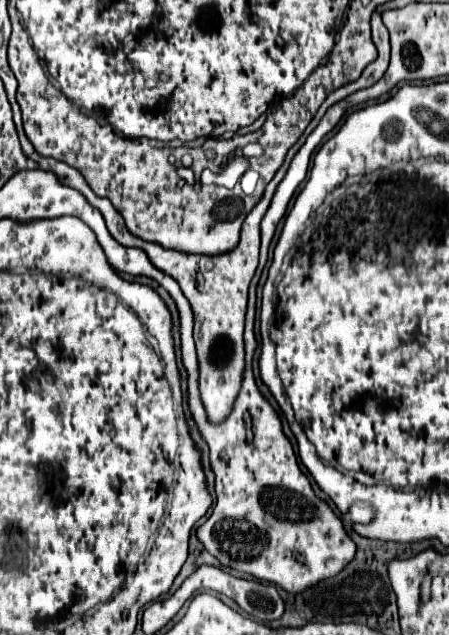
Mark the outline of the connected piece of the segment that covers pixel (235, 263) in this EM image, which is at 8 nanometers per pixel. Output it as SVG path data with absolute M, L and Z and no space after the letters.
M53 160L51 170L61 184L79 190L87 202L97 208L111 232L111 236L121 242L123 246L135 246L143 248L151 262L175 278L185 294L185 298L191 304L191 310L195 314L195 326L193 326L193 338L197 344L197 360L199 360L199 390L201 390L201 402L207 412L207 420L211 424L223 422L227 414L231 414L231 406L239 394L239 386L243 380L243 366L245 366L245 344L243 344L243 326L245 326L245 312L247 312L247 290L251 284L251 278L259 264L259 246L261 246L261 234L259 224L261 218L269 206L269 202L259 202L249 216L243 222L241 230L241 242L235 250L219 254L219 256L203 256L203 254L179 254L177 250L163 250L163 246L155 246L153 242L143 242L141 238L135 238L123 222L123 216L113 208L113 204L107 198L97 196L81 172L67 166L65 162Z

